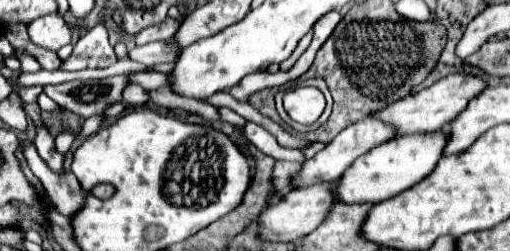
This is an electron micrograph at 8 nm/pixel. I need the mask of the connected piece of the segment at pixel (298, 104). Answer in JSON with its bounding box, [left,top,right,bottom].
[283,87,324,125]

